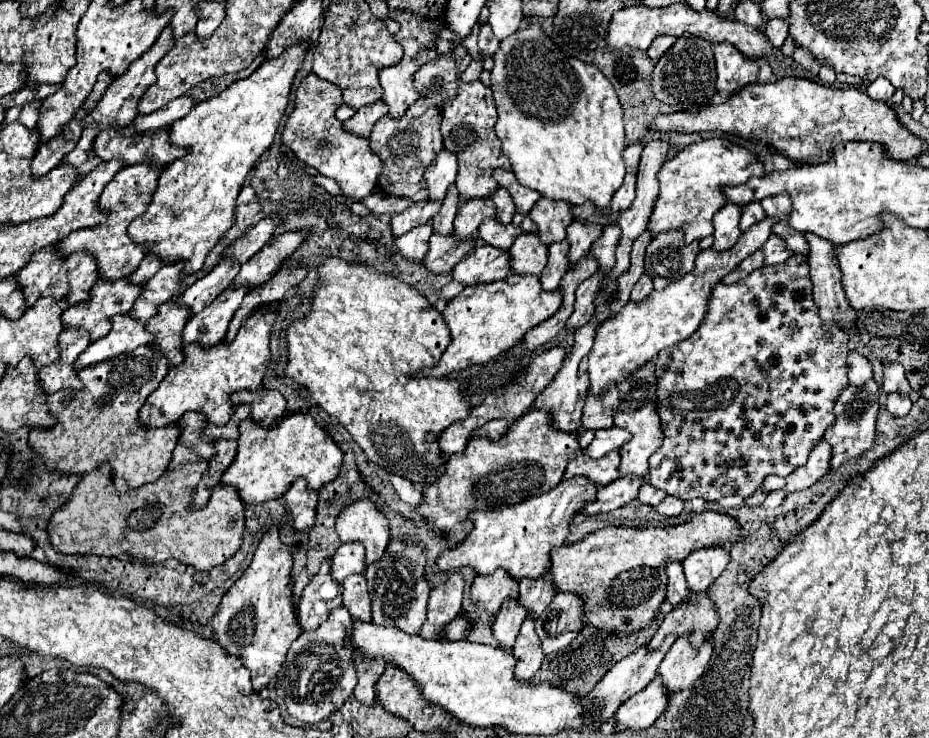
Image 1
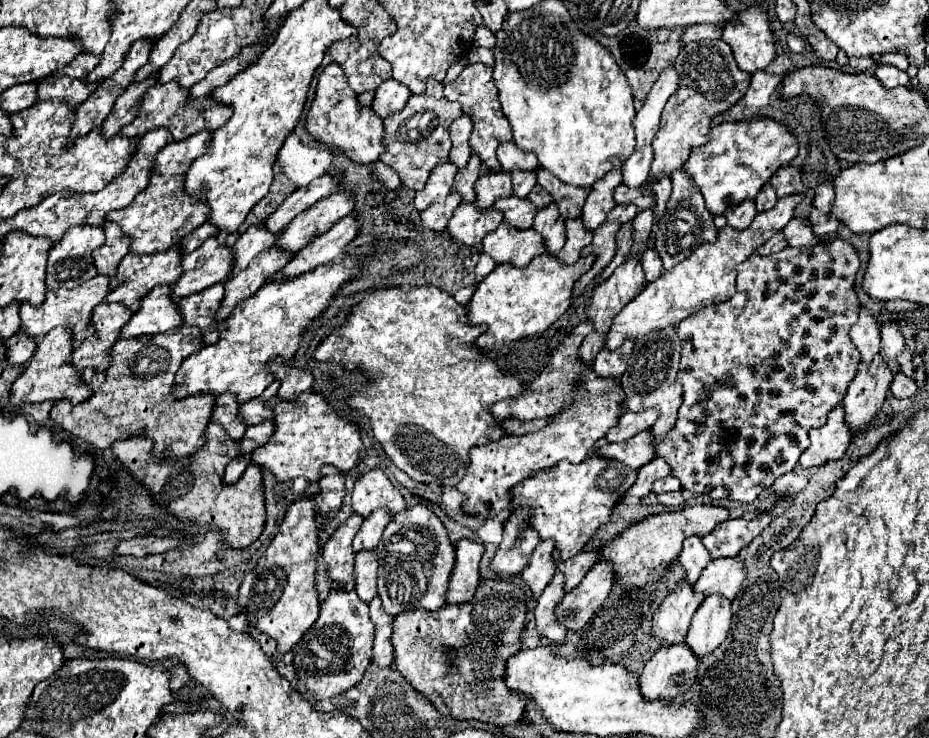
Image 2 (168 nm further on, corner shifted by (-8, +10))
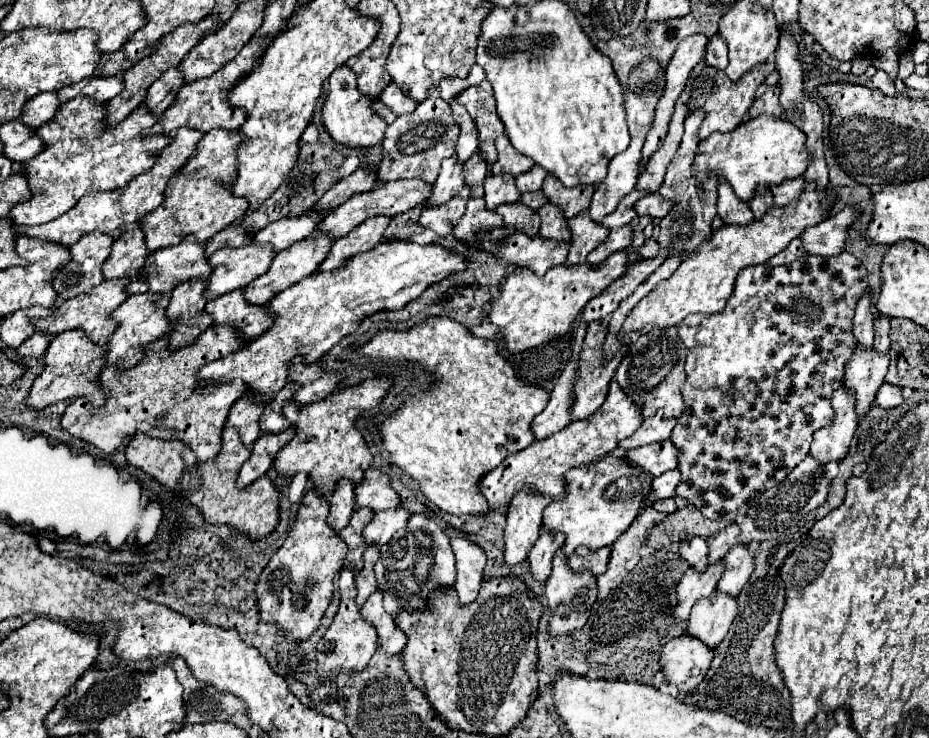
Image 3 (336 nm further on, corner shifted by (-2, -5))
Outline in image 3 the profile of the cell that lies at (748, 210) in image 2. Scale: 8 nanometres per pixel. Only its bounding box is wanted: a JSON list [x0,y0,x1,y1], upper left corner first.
[718,184,754,226]

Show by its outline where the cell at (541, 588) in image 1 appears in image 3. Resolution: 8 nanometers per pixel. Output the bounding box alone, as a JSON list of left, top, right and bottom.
[568,548,610,576]

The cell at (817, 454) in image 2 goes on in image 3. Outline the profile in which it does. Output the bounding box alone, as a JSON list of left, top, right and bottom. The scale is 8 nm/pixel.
[810,388,858,464]

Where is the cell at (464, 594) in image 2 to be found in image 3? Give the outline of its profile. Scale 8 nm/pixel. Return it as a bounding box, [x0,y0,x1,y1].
[452,538,486,604]

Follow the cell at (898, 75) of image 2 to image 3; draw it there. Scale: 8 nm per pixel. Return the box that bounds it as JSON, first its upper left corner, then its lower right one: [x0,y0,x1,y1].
[872,70,896,96]

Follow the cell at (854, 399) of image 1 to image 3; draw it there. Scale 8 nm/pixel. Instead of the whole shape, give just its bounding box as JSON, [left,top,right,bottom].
[844,348,888,416]

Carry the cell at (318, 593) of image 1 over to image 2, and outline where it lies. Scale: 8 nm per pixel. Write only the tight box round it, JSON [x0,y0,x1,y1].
[322,515,362,589]

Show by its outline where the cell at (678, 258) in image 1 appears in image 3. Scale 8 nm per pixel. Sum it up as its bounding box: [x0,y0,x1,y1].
[658,112,716,258]

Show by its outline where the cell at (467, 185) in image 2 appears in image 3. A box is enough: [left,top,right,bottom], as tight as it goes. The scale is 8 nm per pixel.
[464,154,488,198]

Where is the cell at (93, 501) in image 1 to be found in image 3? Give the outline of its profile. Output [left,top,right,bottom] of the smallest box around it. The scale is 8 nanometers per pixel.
[126,428,278,540]

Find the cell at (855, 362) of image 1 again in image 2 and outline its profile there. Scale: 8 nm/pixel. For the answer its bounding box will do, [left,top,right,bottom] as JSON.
[850,307,880,361]

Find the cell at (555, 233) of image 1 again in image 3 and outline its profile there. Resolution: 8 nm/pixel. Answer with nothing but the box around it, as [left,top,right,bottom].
[542,176,594,220]

